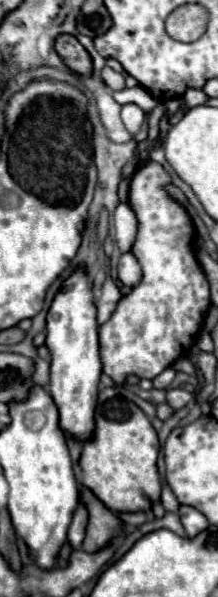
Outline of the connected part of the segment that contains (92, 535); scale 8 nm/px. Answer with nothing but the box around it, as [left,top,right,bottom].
[80,488,122,552]

